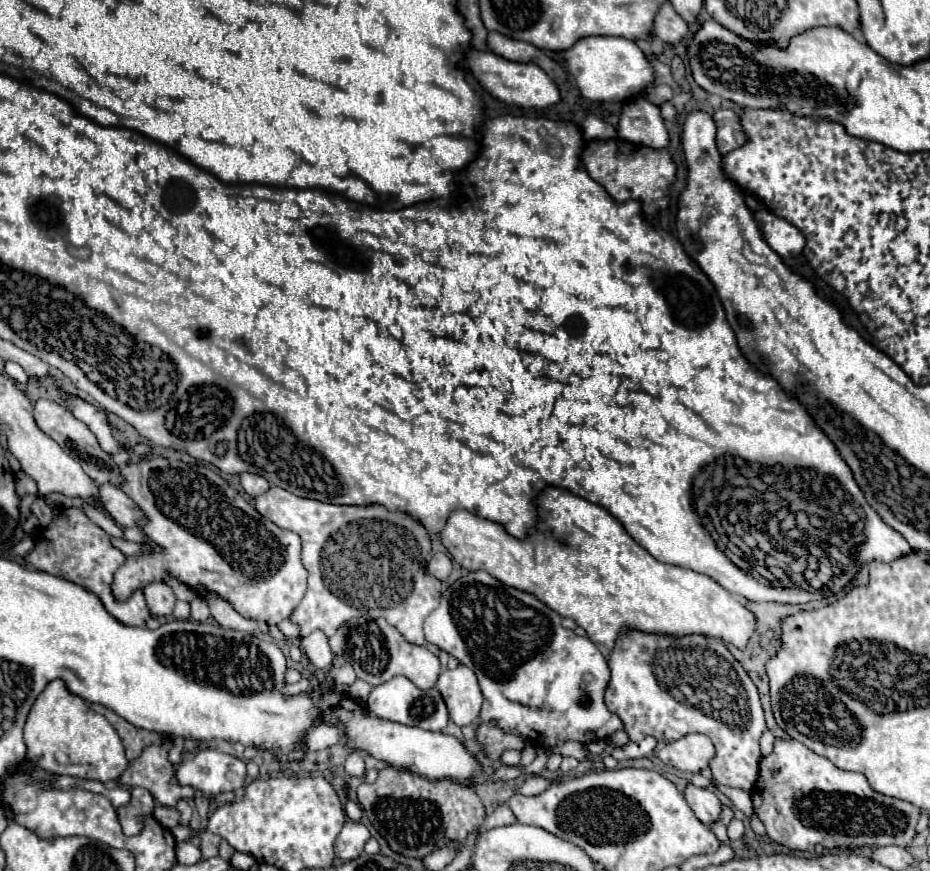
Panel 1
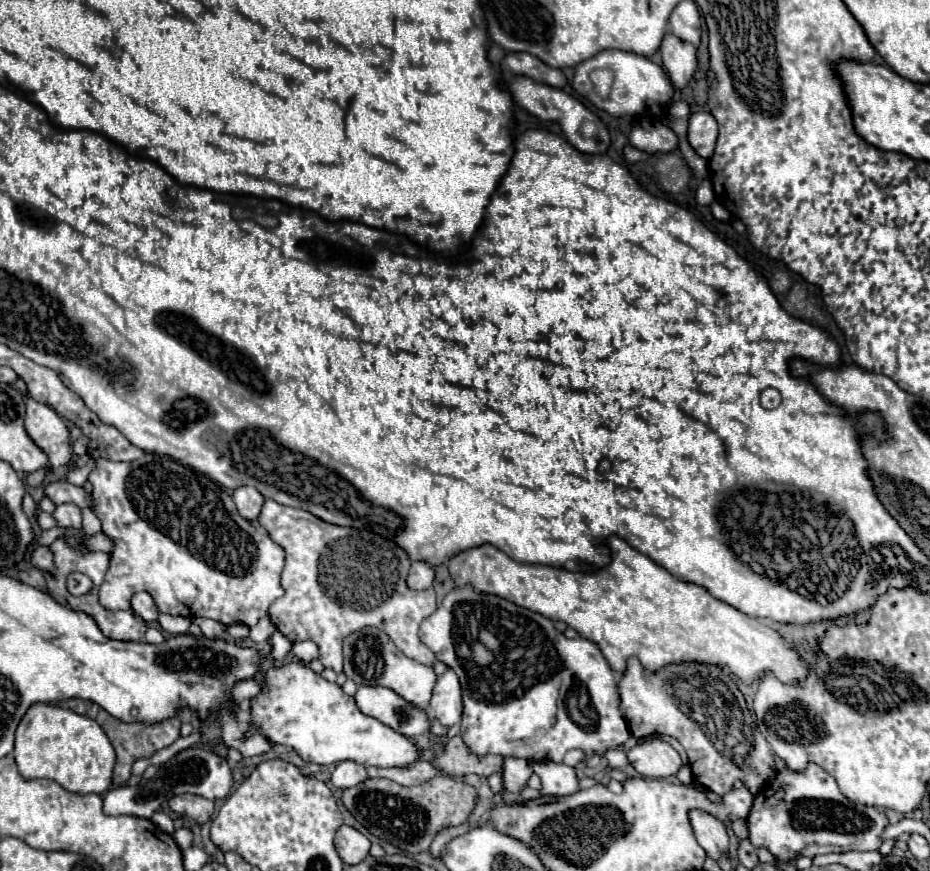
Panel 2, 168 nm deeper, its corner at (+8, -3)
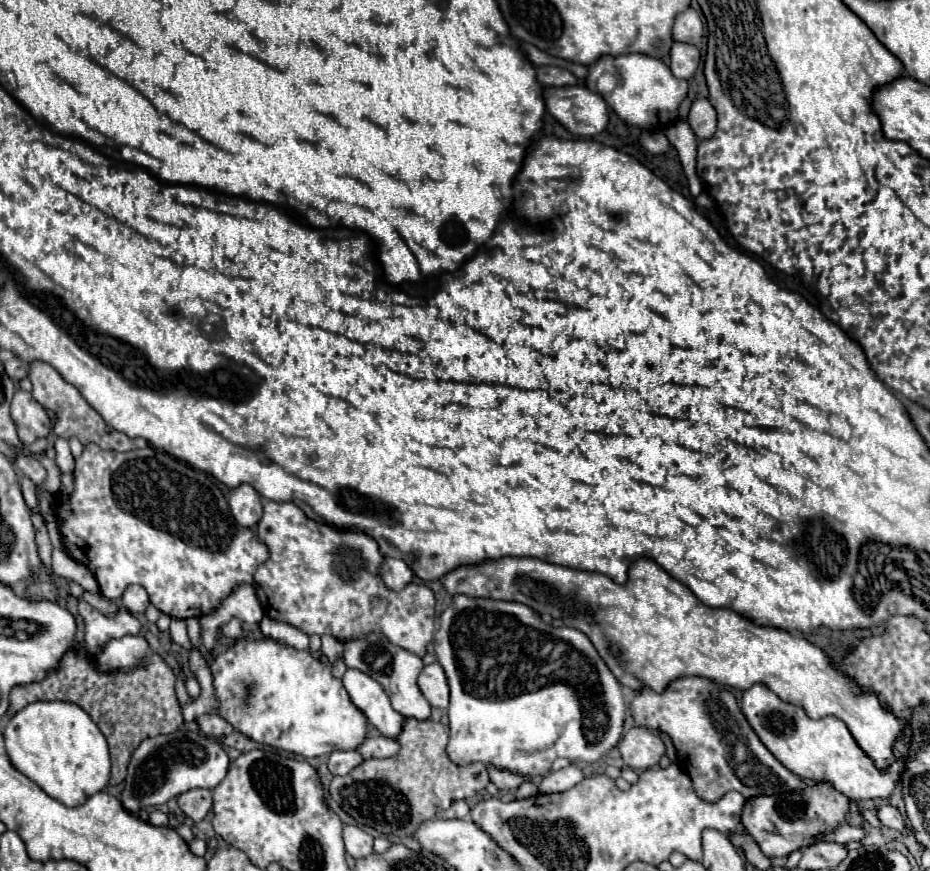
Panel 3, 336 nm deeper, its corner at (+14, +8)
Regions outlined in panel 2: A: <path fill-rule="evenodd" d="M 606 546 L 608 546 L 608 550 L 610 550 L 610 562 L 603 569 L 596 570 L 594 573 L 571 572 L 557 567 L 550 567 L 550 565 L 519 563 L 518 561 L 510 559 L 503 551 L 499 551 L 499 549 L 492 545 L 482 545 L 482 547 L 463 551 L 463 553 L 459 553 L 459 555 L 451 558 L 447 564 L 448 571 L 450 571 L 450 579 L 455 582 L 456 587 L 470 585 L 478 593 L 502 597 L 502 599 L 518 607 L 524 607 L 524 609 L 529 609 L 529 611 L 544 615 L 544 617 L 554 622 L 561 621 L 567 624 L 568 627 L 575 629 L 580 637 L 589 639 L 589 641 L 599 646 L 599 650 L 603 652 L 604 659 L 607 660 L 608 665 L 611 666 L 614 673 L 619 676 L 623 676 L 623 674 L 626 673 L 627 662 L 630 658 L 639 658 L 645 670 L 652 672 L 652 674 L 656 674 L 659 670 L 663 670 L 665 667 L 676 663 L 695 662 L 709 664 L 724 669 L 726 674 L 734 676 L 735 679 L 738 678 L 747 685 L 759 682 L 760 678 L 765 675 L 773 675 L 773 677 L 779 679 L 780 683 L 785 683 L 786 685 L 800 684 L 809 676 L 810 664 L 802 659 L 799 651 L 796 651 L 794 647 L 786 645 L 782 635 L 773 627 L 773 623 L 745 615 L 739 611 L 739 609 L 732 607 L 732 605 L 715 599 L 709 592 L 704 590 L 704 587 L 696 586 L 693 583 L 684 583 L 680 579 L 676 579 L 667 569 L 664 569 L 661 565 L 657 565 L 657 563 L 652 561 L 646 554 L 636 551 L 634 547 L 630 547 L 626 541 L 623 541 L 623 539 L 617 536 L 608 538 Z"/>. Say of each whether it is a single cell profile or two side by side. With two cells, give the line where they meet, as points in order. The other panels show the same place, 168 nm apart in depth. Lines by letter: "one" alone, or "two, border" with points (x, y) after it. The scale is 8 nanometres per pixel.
A: one

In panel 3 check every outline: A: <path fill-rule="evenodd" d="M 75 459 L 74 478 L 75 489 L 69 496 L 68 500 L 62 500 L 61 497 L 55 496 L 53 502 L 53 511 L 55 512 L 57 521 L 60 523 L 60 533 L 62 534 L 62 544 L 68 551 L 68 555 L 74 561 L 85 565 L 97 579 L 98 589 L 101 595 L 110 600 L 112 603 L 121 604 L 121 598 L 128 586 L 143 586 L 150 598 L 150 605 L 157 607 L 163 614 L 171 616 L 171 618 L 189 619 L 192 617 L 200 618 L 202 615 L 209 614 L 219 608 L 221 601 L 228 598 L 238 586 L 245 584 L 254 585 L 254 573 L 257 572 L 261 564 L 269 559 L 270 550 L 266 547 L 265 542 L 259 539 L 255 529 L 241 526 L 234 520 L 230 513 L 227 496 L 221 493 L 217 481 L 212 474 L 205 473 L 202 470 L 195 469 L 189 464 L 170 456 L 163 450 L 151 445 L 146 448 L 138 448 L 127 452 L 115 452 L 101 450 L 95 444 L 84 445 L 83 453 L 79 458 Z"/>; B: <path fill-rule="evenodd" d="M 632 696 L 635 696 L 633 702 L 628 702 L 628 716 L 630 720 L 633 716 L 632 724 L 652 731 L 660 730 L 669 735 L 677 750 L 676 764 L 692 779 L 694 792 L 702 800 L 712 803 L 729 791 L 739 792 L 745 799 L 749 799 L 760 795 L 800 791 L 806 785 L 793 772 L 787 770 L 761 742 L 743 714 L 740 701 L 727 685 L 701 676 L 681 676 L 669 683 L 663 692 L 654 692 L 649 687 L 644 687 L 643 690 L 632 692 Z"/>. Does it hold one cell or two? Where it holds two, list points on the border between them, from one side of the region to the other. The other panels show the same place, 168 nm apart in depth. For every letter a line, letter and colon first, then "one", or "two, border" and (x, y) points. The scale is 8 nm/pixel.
A: one
B: one

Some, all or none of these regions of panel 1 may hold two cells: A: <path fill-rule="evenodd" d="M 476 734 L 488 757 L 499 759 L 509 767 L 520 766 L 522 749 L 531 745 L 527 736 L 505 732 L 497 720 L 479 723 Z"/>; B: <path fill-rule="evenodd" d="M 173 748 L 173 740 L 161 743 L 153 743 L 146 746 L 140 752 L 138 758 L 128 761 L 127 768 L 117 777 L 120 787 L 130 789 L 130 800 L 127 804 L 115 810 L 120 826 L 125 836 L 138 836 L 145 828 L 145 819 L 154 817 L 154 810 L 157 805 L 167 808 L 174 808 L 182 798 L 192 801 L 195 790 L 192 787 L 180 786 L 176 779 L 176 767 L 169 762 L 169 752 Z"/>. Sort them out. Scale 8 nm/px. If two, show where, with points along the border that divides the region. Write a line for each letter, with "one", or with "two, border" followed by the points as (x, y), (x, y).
A: two, border (521, 750), (506, 748), (499, 755), (499, 759)
B: two, border (130, 789), (136, 786), (144, 787), (157, 804)

